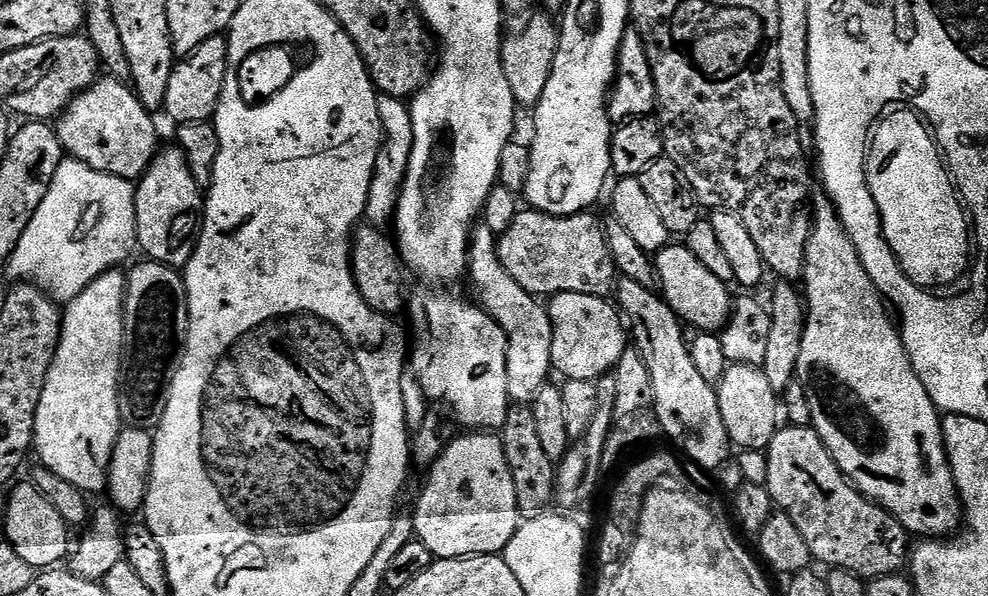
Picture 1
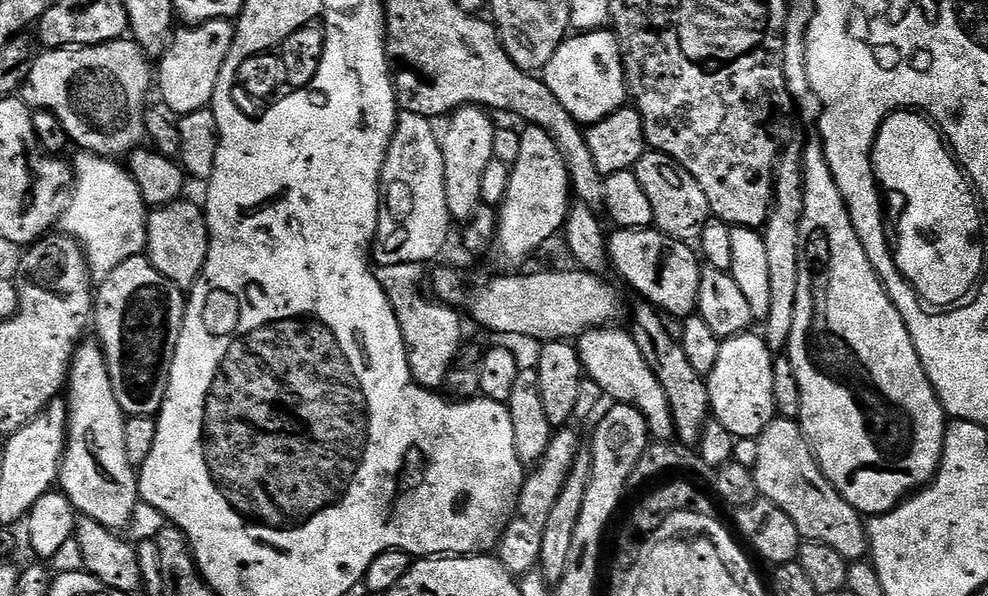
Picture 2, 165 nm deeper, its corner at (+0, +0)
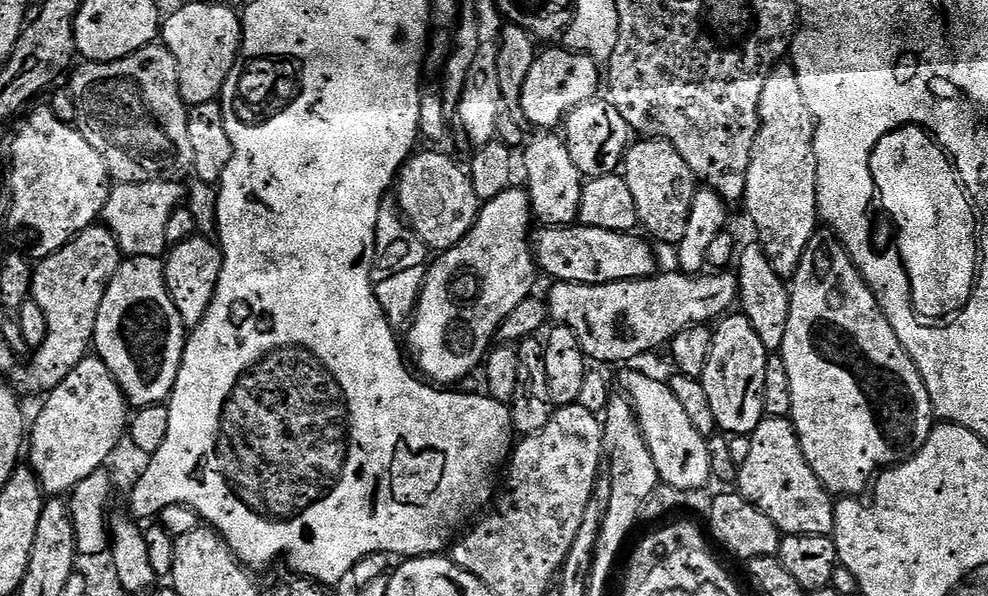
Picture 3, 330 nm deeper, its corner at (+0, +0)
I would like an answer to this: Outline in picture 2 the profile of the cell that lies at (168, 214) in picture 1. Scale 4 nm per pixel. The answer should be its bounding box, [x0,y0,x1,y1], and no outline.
[146,198,208,290]

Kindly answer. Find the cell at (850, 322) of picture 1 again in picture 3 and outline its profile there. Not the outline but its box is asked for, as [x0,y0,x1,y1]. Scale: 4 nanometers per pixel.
[782,235,934,498]

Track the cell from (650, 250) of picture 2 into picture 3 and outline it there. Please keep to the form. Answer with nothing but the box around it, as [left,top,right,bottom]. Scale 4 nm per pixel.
[534,222,657,284]

